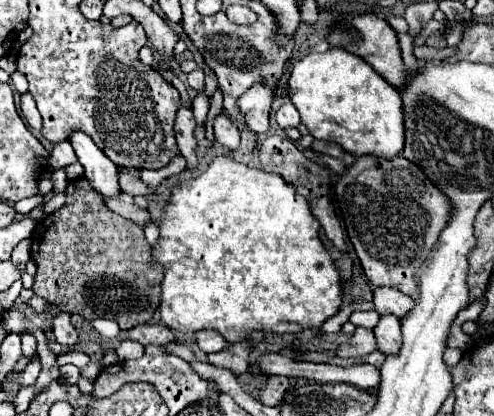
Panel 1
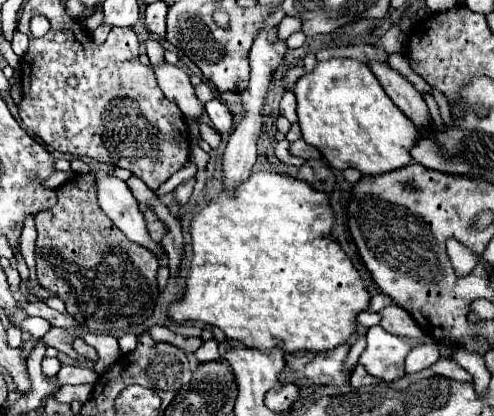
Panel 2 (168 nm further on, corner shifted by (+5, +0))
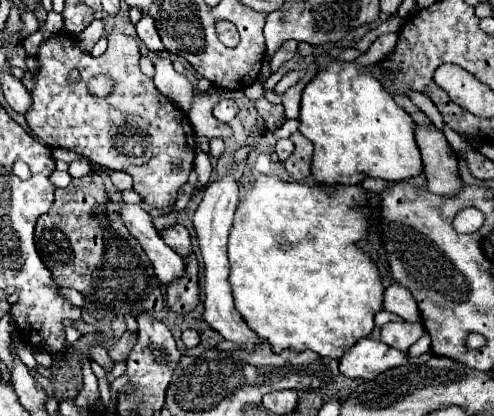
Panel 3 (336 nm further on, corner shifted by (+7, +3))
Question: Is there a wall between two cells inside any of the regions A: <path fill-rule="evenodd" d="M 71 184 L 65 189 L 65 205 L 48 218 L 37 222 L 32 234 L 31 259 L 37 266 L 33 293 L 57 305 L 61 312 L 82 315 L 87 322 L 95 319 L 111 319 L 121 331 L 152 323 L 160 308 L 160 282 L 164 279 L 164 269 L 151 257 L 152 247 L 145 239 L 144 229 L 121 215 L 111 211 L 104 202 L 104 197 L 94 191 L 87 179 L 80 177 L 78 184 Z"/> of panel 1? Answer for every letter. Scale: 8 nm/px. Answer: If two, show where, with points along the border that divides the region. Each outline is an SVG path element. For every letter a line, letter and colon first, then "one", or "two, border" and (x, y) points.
A: one

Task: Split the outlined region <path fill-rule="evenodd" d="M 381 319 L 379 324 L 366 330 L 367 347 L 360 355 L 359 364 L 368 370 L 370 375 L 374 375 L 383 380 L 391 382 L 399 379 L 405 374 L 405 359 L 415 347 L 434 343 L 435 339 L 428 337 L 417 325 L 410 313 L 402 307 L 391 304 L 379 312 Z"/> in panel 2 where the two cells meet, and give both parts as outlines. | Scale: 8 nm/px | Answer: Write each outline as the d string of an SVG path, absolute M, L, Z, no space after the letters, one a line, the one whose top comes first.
M391 304L383 307L379 315L381 316L380 327L389 333L408 336L411 339L421 338L425 334L410 313L398 305Z
M380 325L366 330L367 347L360 355L359 364L374 375L391 382L405 374L405 359L415 347L434 343L435 339L424 334L421 338L394 335Z

